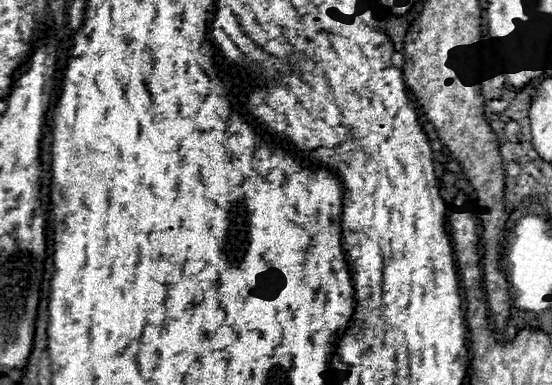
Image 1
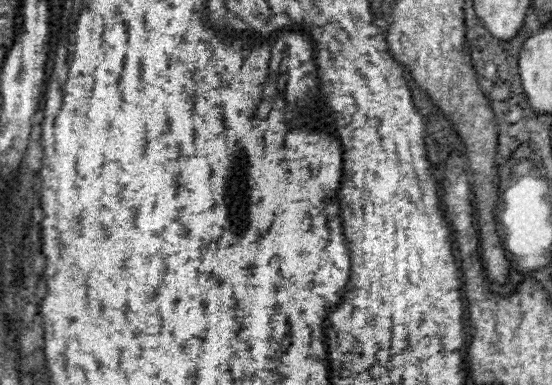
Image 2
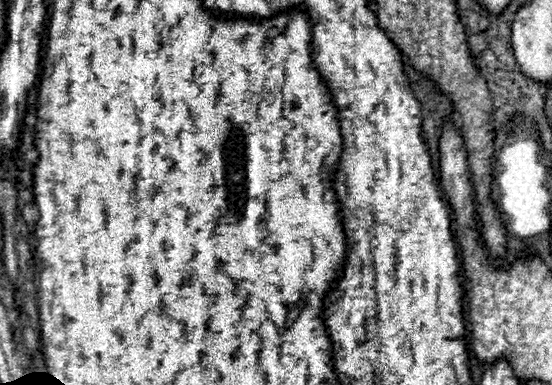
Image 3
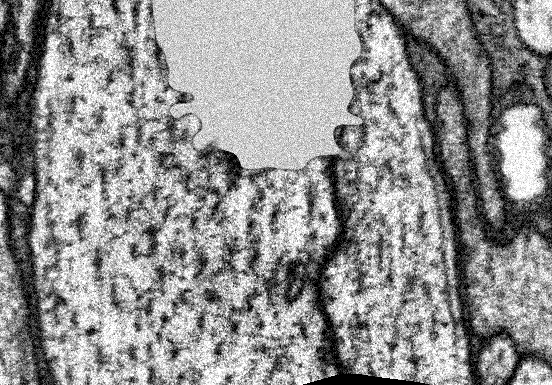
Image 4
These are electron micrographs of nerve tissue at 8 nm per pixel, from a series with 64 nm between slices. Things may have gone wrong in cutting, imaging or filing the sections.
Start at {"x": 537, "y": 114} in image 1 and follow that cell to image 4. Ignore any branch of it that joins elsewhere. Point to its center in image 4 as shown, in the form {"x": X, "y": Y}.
{"x": 542, "y": 5}

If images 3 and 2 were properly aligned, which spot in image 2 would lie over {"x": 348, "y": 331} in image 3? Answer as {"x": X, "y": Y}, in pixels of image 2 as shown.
{"x": 345, "y": 340}

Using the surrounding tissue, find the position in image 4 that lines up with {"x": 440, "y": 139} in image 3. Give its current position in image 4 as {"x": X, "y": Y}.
{"x": 442, "y": 125}

